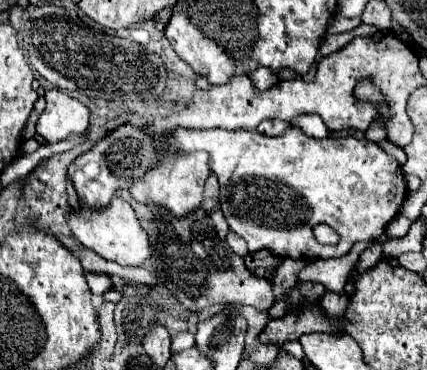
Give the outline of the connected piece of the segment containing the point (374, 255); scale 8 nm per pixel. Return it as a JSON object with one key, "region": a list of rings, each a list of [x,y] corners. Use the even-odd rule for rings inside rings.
{"region":[[[375,243],[372,248],[366,249],[355,264],[356,271],[361,275],[367,269],[375,266],[381,260],[382,244]]]}

